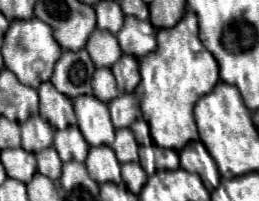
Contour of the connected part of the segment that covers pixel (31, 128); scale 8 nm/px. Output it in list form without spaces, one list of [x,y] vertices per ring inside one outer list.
[[[30,116],[22,124],[22,148],[28,152],[40,152],[52,146],[54,128],[40,116]]]

